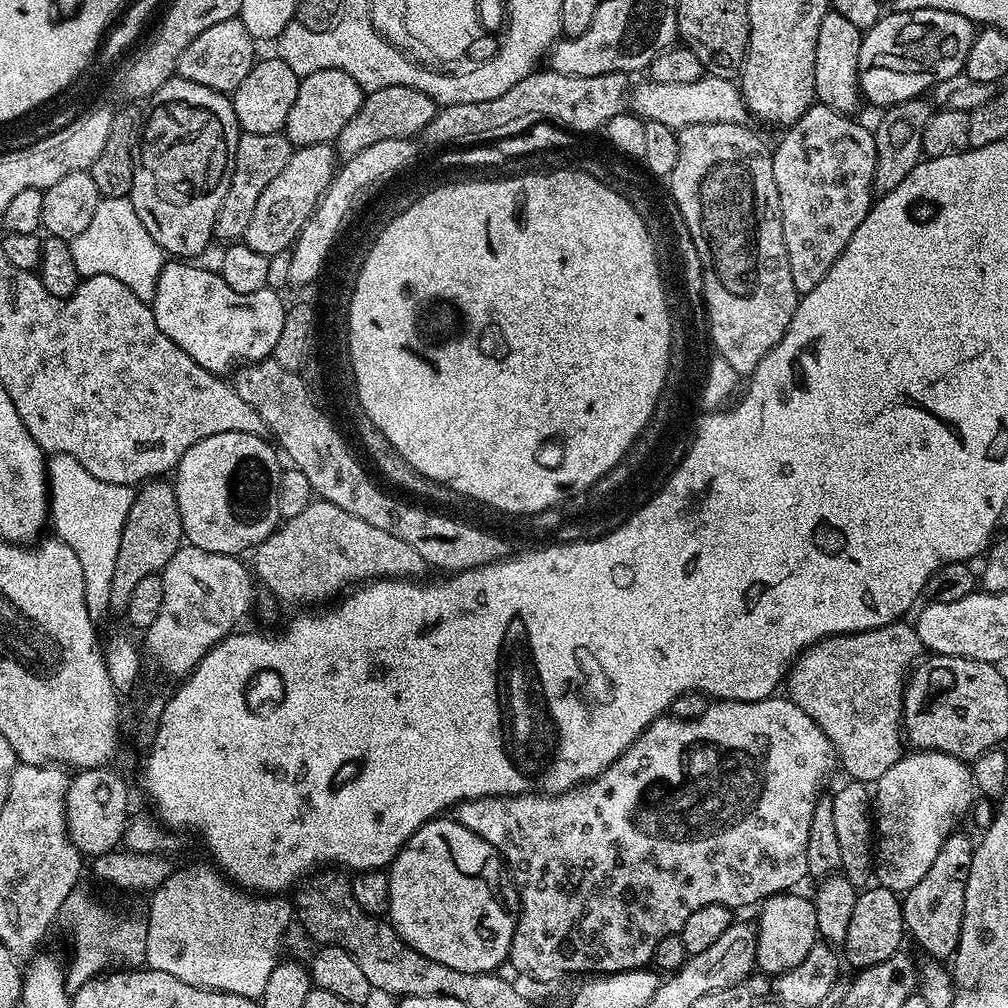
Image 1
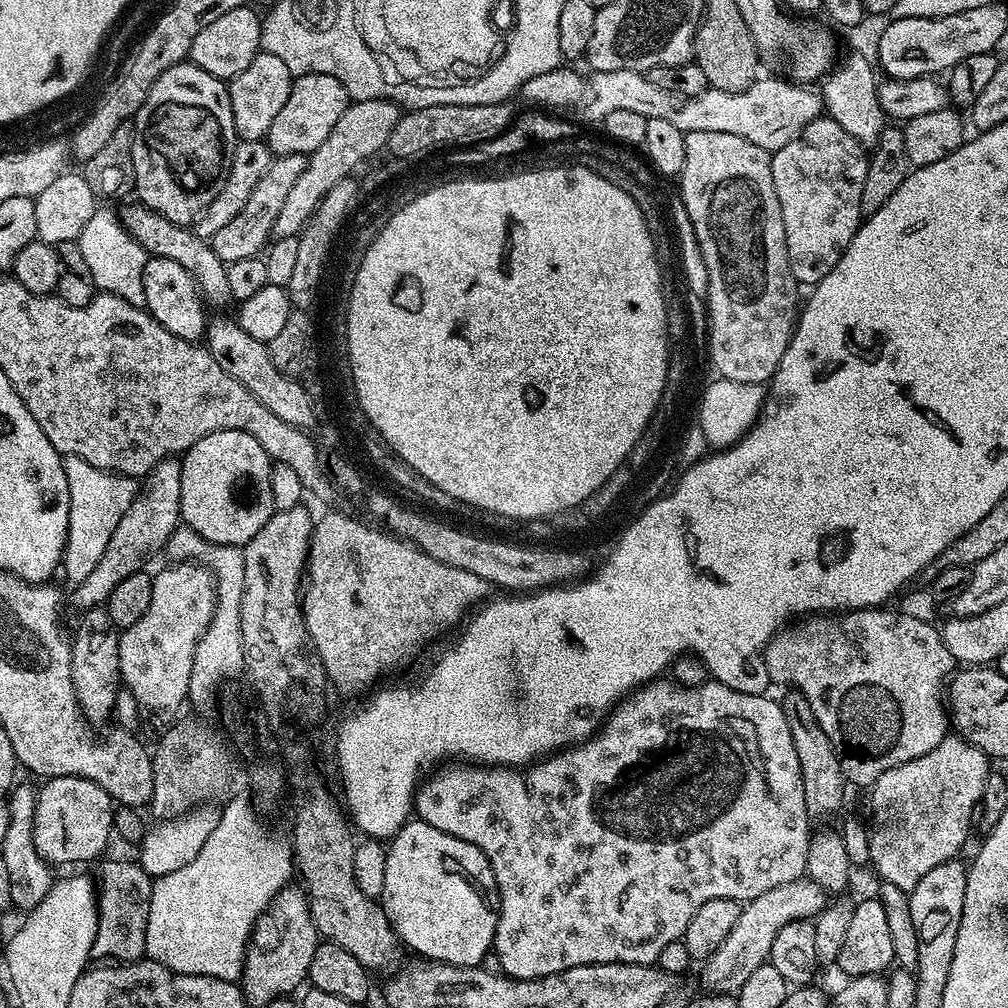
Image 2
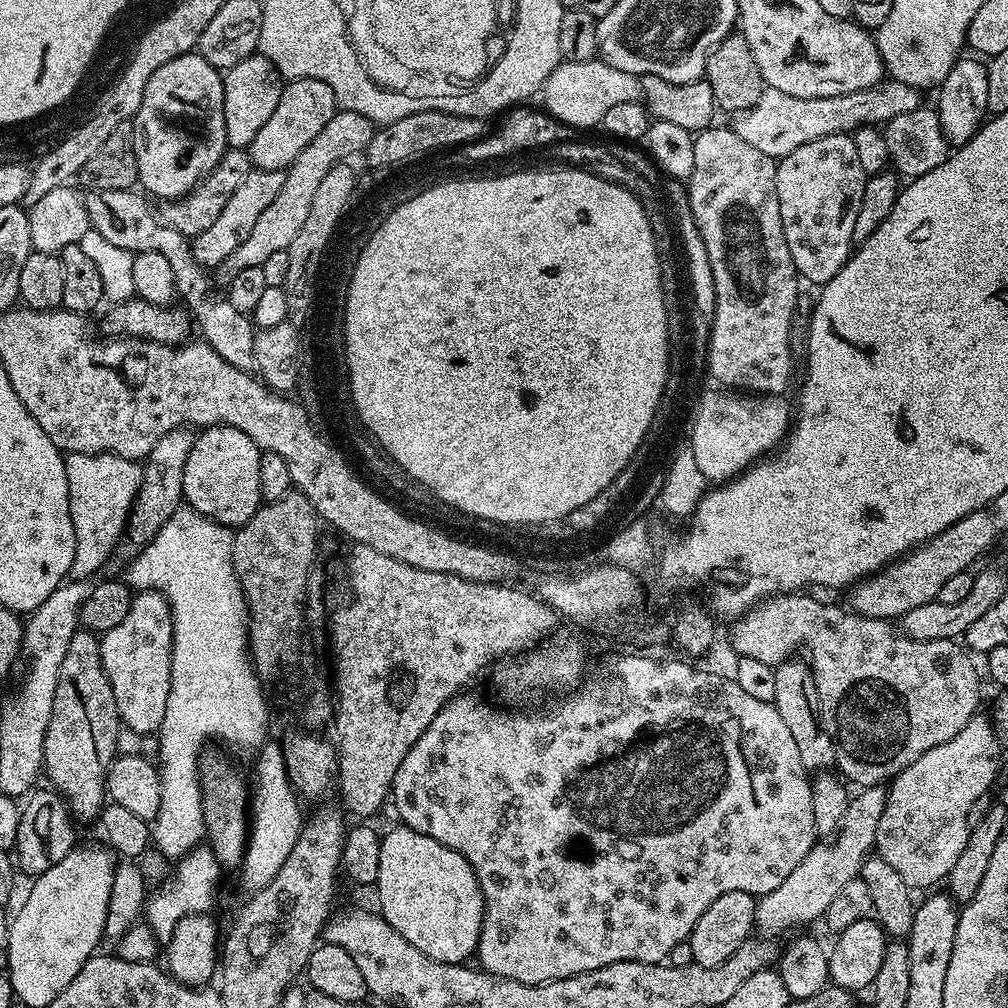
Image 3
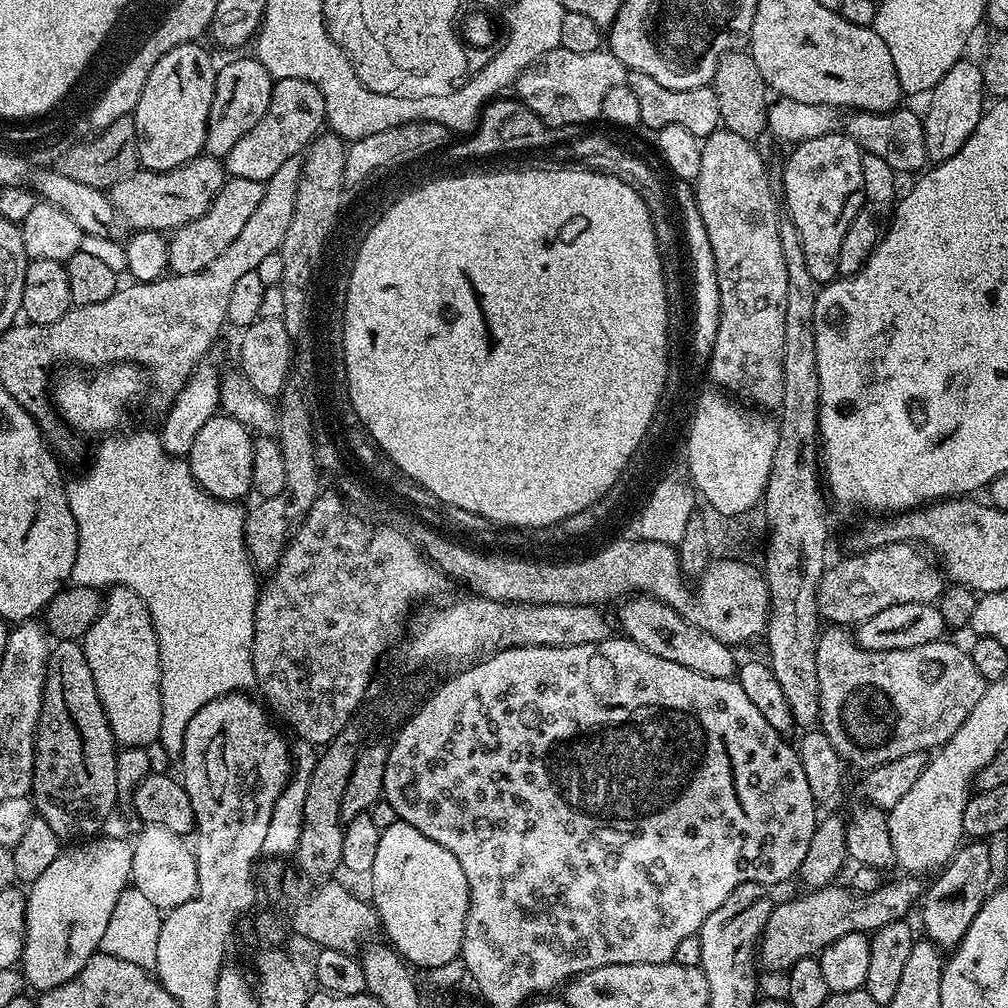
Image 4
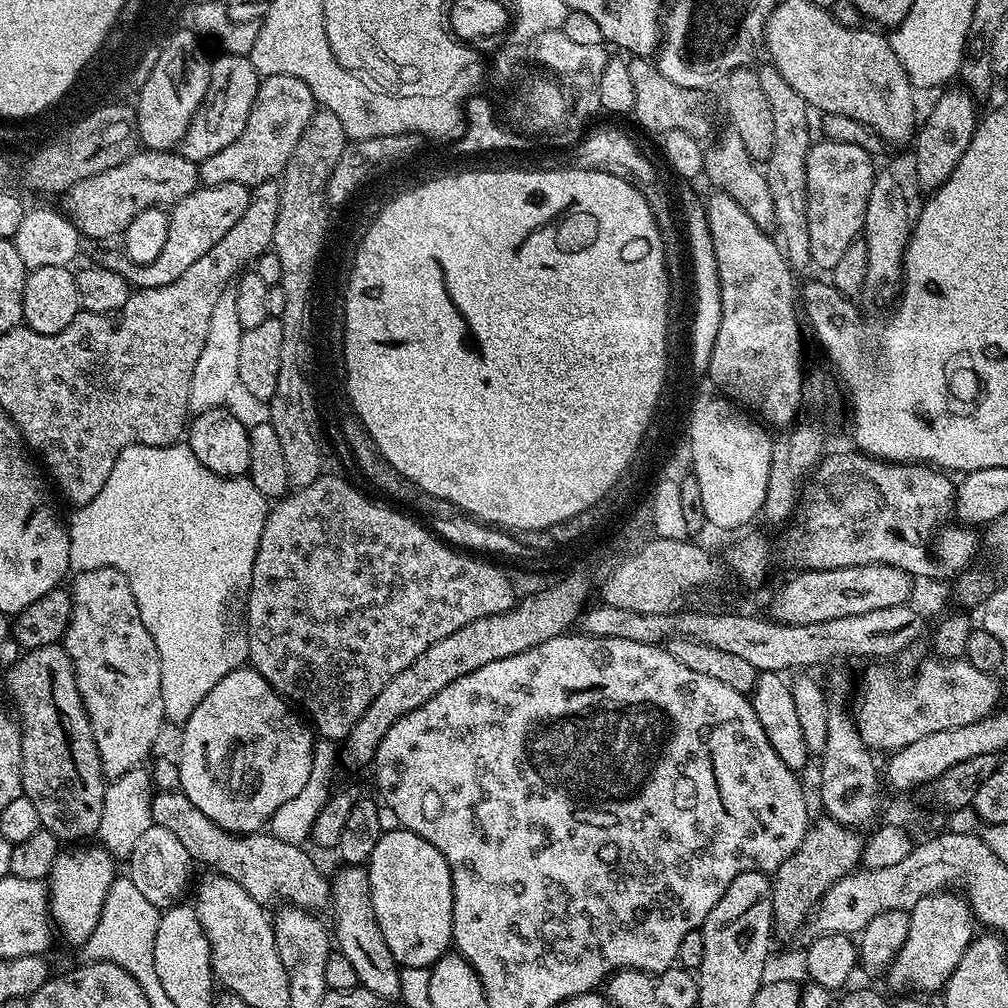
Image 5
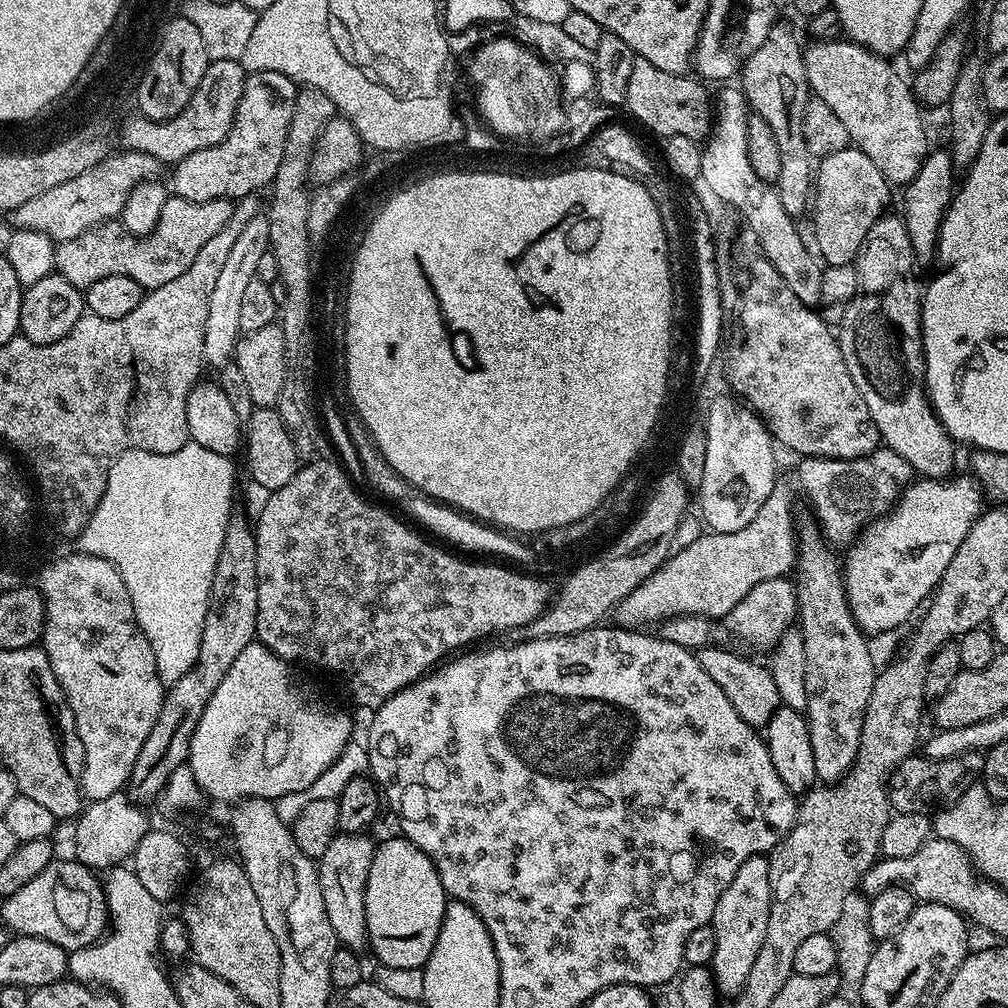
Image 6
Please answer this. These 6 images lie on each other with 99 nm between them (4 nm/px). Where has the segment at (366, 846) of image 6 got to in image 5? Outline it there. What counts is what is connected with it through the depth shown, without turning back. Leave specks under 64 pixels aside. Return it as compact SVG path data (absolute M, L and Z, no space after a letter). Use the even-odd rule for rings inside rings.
M347 864L331 877L332 895L330 897L331 927L334 929L334 944L339 952L346 954L346 959L353 964L360 979L359 987L370 990L384 1000L395 1001L400 995L399 978L401 967L397 964L394 954L390 954L390 946L386 946L386 938L382 938L382 926L378 926L378 918L374 914L374 902L370 894L370 878L364 864Z

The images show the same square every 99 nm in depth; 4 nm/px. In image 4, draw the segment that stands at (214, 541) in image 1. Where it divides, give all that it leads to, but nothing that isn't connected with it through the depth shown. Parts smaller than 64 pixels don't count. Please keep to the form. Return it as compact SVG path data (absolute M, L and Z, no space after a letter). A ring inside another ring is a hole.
M217 414L198 430L194 446L186 457L192 476L210 496L219 500L243 501L244 495L252 492L252 441L253 433L242 422Z

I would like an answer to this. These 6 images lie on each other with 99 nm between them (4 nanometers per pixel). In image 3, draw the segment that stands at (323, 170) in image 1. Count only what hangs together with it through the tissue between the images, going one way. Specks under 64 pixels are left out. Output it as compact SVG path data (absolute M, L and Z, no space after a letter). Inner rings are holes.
M253 168L242 186L238 186L238 190L230 194L230 199L226 201L222 214L218 214L218 219L207 230L202 230L202 234L191 237L192 253L197 262L209 270L219 269L224 260L230 258L230 254L234 254L234 250L238 250L242 242L246 242L250 230L254 230L254 222L258 222L262 210L266 210L266 206L270 206L270 202L278 198L278 190L282 190L283 185L284 172Z

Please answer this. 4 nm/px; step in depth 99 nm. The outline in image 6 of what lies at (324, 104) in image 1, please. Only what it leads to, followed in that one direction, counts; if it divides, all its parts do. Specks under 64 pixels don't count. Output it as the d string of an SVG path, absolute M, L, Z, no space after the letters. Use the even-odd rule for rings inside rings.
M253 72L245 75L242 98L238 98L238 110L234 114L234 122L232 123L232 128L226 134L226 138L222 142L218 142L218 146L210 146L206 150L198 150L198 154L190 154L190 158L182 158L182 162L178 162L174 165L171 169L171 191L175 193L175 195L186 198L190 202L210 202L211 200L230 200L236 202L239 201L239 196L248 196L251 192L258 191L259 188L267 189L269 185L271 185L272 180L275 178L278 171L278 164L282 162L283 147L286 146L287 131L290 130L291 112L294 110L297 91L298 85L296 81L281 72Z

